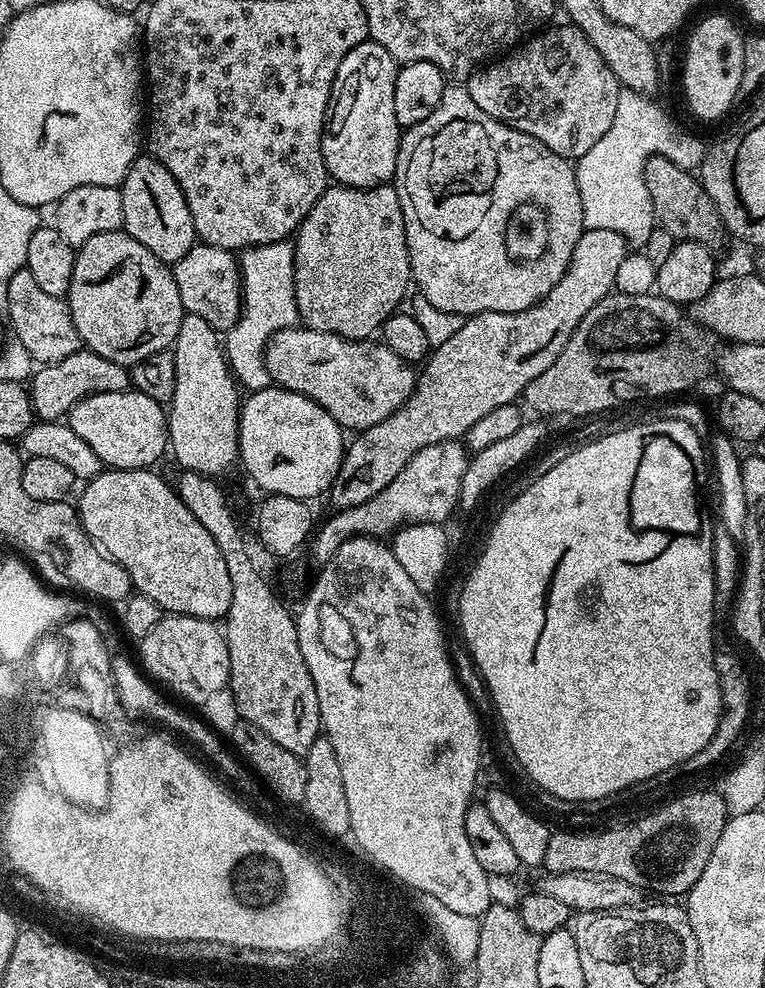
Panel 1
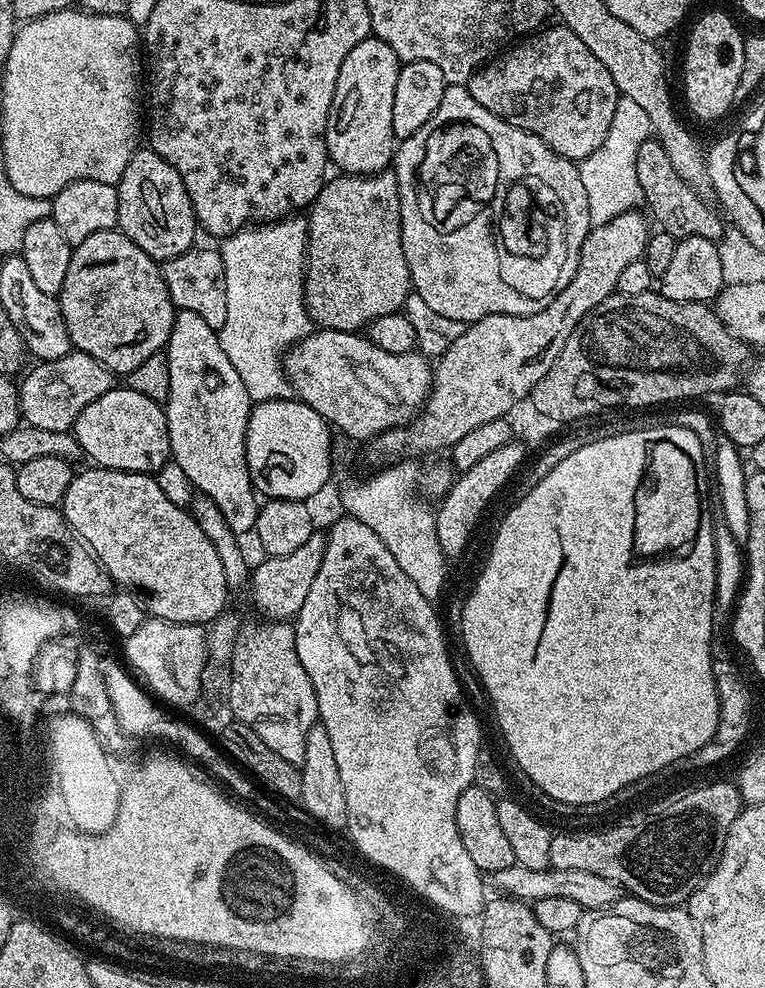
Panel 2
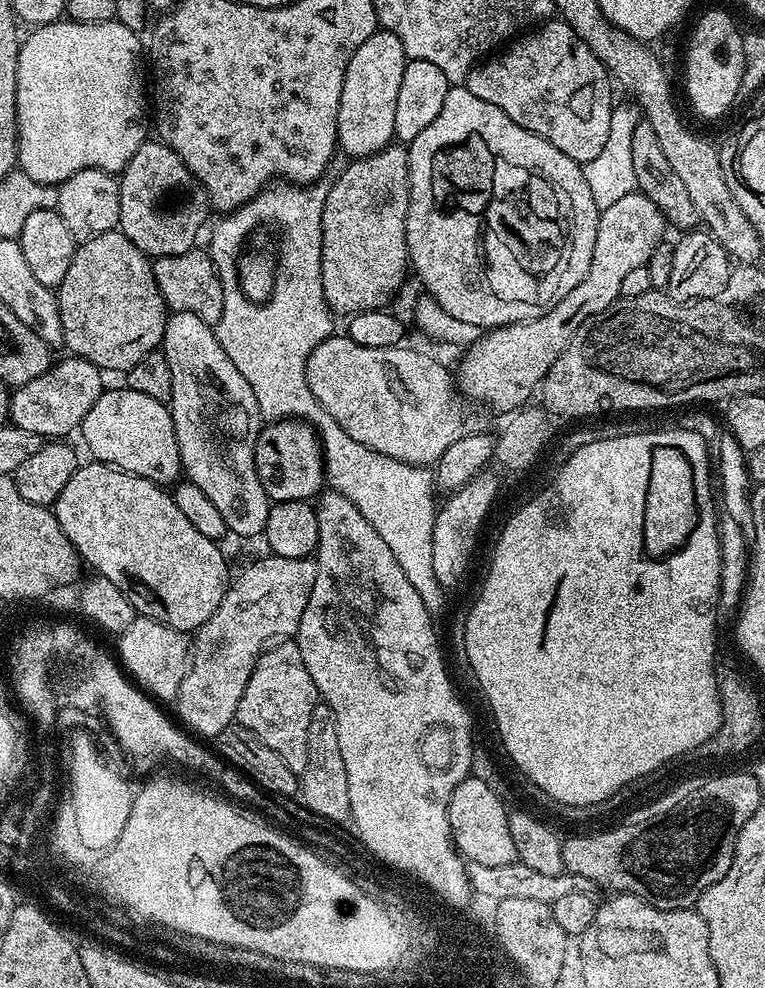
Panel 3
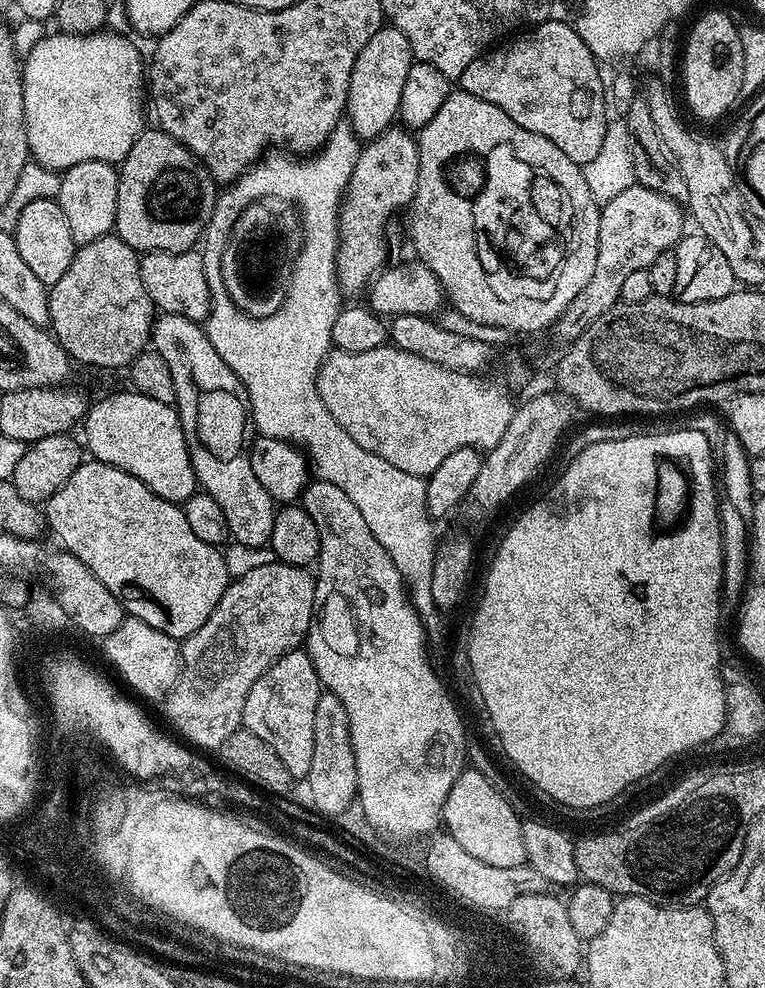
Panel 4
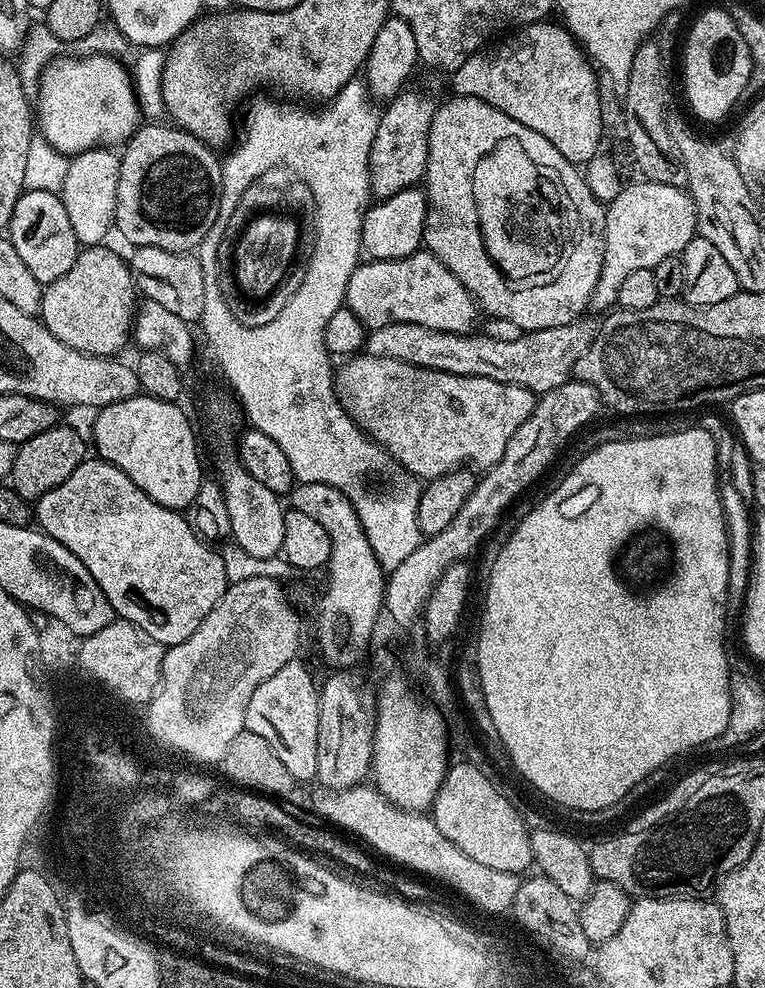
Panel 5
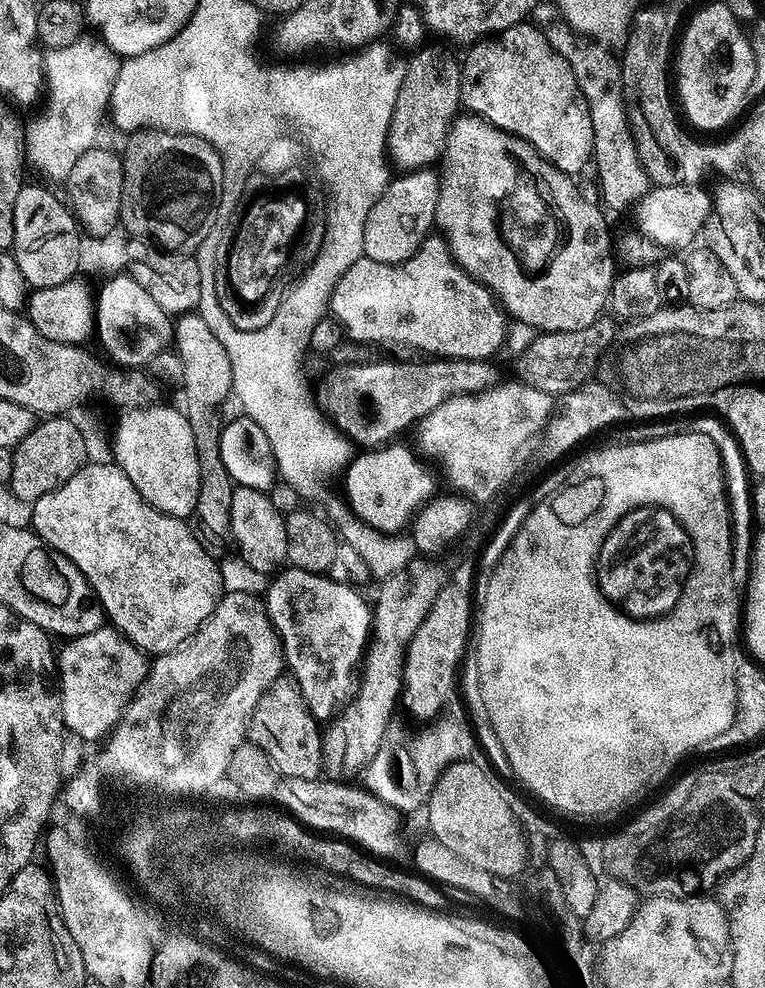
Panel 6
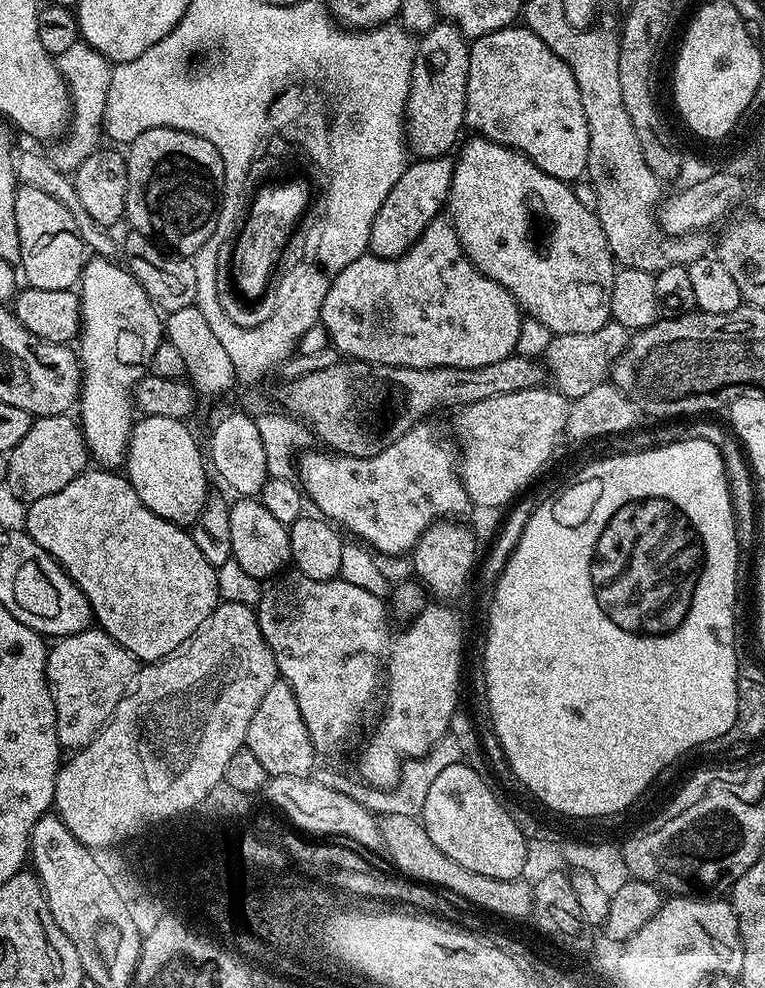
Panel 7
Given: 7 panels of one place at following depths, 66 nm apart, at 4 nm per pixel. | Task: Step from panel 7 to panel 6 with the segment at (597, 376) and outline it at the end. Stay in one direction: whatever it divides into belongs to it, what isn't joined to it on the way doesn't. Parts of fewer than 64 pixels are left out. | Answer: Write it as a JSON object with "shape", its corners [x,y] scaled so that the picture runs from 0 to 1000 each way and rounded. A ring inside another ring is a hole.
{"shape":[[[787,318],[771,326],[771,330],[761,330],[761,334],[705,337],[682,357],[684,388],[718,399],[749,397],[759,389],[770,388],[773,381],[769,380],[780,376],[790,357],[799,352],[807,331],[807,325],[799,319]]]}

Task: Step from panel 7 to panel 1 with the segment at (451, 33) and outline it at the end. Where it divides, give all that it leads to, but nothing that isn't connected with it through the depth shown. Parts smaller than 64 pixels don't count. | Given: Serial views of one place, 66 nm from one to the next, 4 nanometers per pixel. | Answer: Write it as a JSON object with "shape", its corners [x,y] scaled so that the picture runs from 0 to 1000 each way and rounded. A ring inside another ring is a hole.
{"shape":[[[511,185],[488,190],[430,188],[387,232],[382,256],[384,302],[399,332],[442,338],[448,344],[480,344],[498,335],[502,327],[524,311],[523,307],[529,307],[535,299],[539,274],[531,249],[525,204]]]}

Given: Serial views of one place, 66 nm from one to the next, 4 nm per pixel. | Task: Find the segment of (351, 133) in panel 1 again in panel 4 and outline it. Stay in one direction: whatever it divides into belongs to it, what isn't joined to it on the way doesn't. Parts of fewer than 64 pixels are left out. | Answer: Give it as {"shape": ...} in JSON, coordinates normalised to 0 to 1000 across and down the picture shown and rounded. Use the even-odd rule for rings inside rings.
{"shape":[[[497,27],[489,38],[484,38],[478,47],[473,47],[473,55],[468,55],[468,63],[463,63],[463,71],[458,75],[452,110],[454,124],[472,143],[488,142],[492,138],[498,138],[506,130],[514,129],[523,115],[531,77],[540,64],[536,43],[531,43],[531,34],[525,34],[525,30],[519,28]]]}

